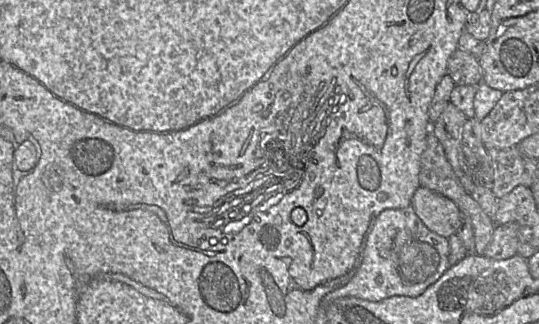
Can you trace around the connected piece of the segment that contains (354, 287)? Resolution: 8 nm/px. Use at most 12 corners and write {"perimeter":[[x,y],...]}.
{"perimeter":[[411,204],[384,210],[355,275],[326,294],[418,297],[450,267],[448,239]]}

